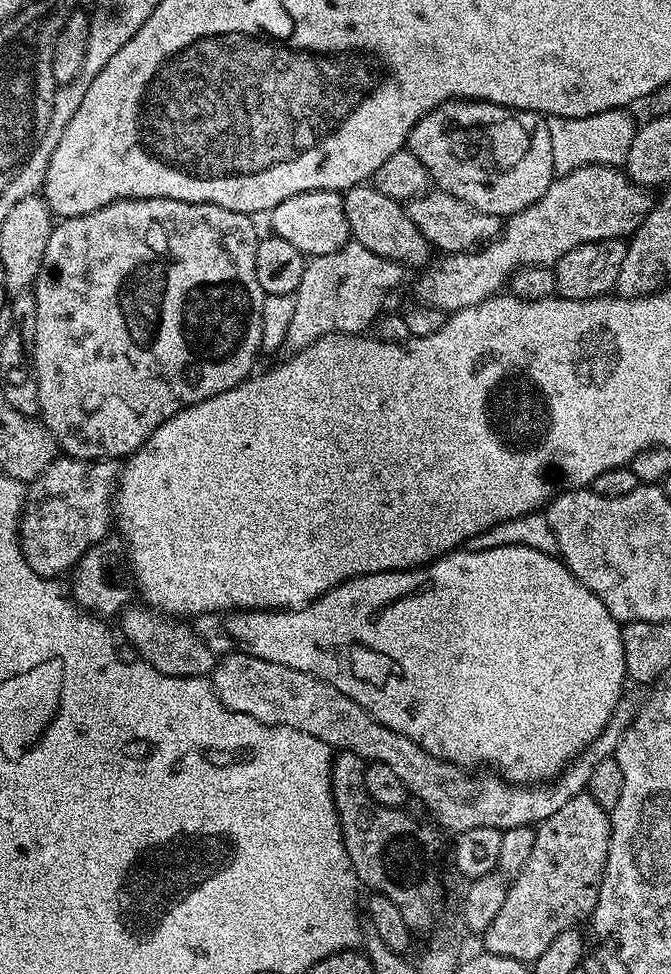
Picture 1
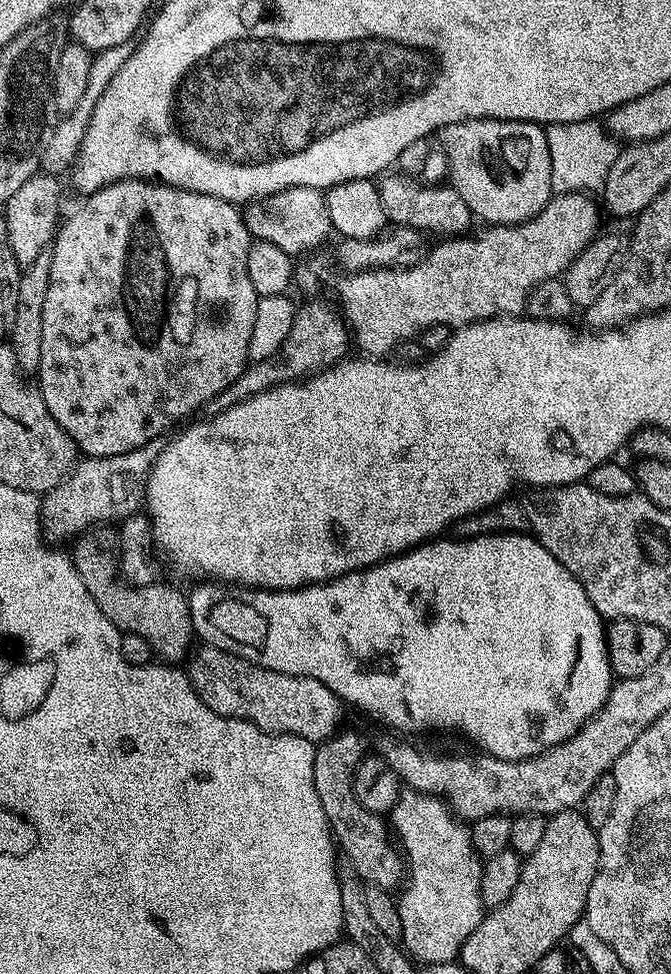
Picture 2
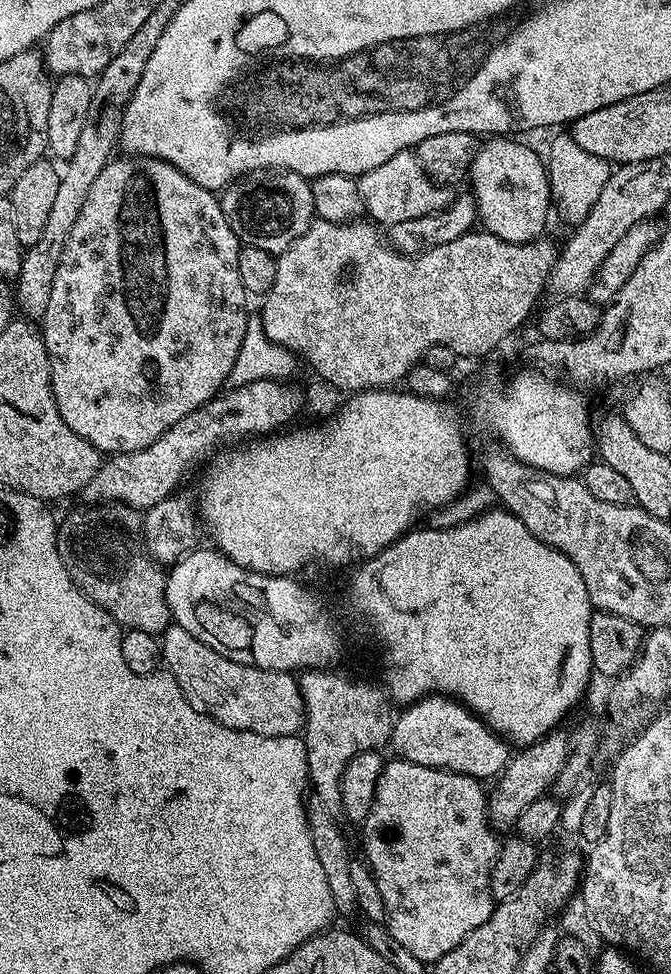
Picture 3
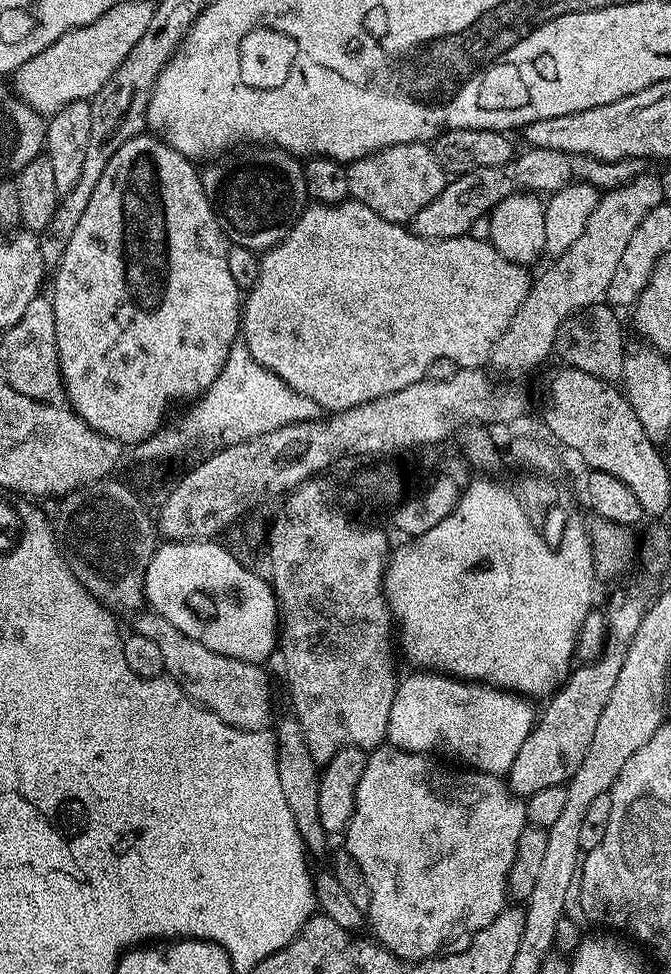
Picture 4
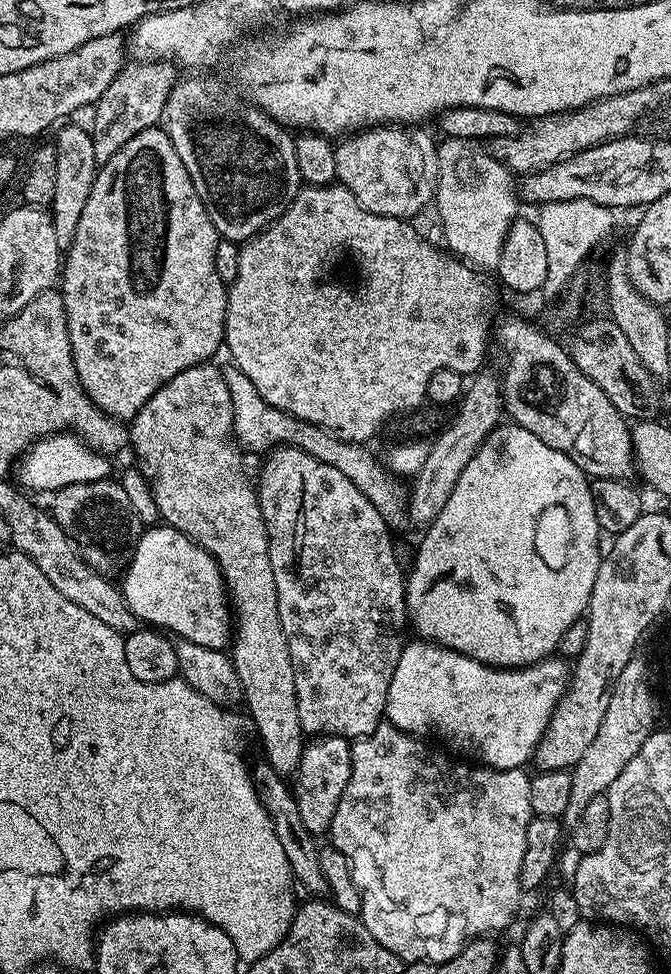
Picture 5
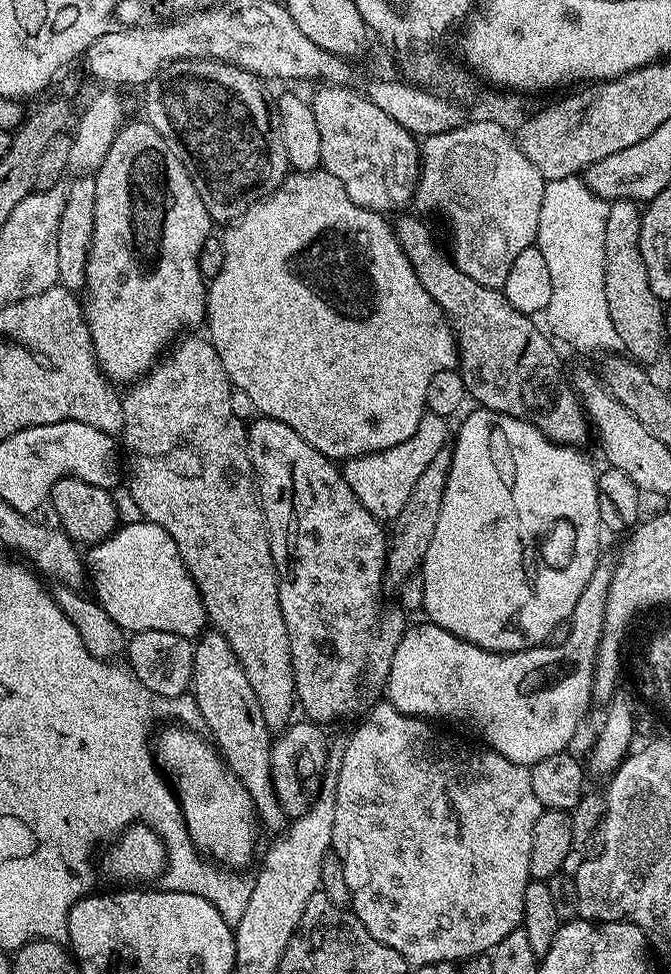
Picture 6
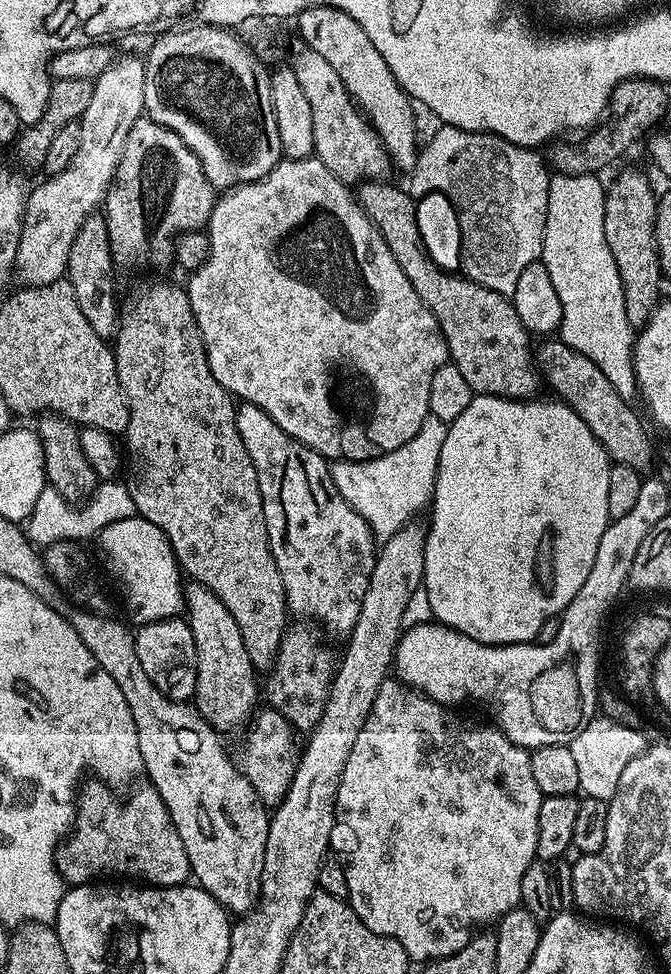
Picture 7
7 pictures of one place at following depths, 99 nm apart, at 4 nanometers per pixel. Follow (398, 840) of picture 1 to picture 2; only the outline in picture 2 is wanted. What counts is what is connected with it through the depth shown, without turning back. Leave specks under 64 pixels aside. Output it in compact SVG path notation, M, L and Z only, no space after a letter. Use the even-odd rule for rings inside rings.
M341 730L328 740L323 741L323 743L317 747L316 753L314 754L312 788L318 790L320 809L326 810L328 825L332 828L332 836L334 837L335 843L338 845L339 851L342 853L343 859L352 865L352 869L360 875L361 880L368 884L377 884L379 888L392 890L405 879L405 861L402 859L397 845L395 843L392 843L393 845L388 844L388 836L390 840L389 825L385 823L385 821L383 824L383 822L380 821L383 819L381 819L377 813L363 808L352 789L352 779L356 773L356 767L360 764L362 753L365 751L363 748L363 738L360 737L358 733L347 732L347 730Z

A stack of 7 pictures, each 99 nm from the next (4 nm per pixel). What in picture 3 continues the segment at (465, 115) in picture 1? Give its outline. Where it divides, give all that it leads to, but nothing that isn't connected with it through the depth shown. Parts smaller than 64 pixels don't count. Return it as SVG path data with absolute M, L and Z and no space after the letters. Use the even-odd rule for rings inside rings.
M500 134L477 147L468 167L467 183L476 198L478 224L483 231L502 238L502 242L525 244L541 239L552 208L545 161L532 148L519 144L519 139Z

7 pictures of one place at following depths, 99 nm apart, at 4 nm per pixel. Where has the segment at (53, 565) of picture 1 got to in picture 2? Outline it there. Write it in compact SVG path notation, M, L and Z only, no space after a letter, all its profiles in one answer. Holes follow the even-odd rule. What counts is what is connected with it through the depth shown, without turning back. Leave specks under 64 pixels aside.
M153 442L126 454L81 459L59 486L43 493L40 519L45 537L52 542L71 541L93 526L123 522L129 516L137 515L145 503L144 489L148 486L148 475L152 473L152 463L159 456L160 449L161 445Z

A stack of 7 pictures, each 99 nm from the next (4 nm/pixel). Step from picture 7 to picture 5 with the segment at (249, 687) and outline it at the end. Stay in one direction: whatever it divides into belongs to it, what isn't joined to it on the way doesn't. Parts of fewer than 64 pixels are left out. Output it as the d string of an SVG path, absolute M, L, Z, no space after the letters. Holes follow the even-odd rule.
M260 762L257 768L255 765L254 779L256 782L256 791L260 793L261 800L264 801L264 805L268 808L270 822L274 826L274 834L278 834L278 842L282 846L282 851L286 853L286 862L290 862L290 870L292 871L295 883L299 887L301 884L308 891L307 895L309 897L327 897L328 886L326 884L326 877L322 874L322 862L320 861L321 845L318 843L317 837L313 836L310 830L306 830L306 826L302 822L302 814L298 814L298 802L292 794L289 781L285 777L279 776L266 762Z

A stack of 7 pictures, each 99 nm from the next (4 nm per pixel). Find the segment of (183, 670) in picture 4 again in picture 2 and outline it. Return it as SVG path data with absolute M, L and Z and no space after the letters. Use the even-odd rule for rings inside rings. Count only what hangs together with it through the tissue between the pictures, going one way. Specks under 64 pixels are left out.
M211 646L197 647L187 664L188 681L194 686L198 698L202 698L202 702L206 702L206 706L210 706L210 710L214 710L220 716L229 716L235 720L250 720L264 732L301 736L313 742L323 742L341 731L340 719L346 711L344 701L334 695L325 684L314 678L282 674L278 670L270 670L263 668L260 664L243 660L241 656L236 656L233 652L223 652L221 648Z

